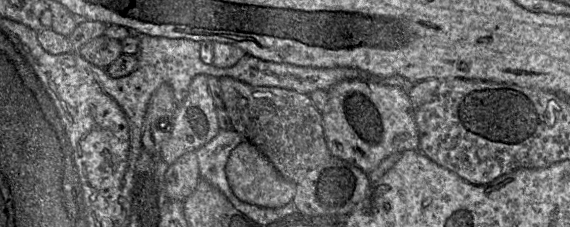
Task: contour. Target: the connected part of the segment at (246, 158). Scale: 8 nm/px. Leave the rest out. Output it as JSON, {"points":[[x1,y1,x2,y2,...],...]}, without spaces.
{"points":[[238,143,230,152,224,166,228,190,239,201,263,208,278,208,292,202,296,184,284,179,254,146]]}

